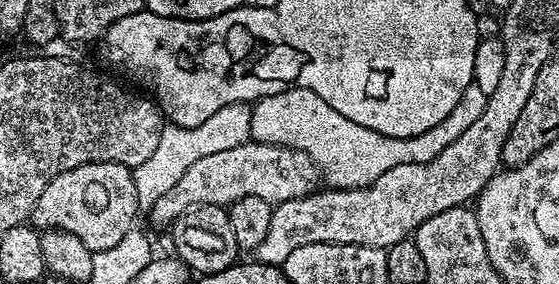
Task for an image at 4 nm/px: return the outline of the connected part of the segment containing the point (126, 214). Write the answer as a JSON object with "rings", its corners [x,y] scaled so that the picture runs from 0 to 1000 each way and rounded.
{"rings":[[[154,574],[147,588],[132,588],[125,602],[111,602],[82,644],[82,673],[68,687],[68,715],[61,715],[55,789],[66,810],[109,806],[125,813],[125,827],[147,842],[165,894],[190,884],[190,870],[206,870],[245,789],[243,761],[252,746],[247,729],[247,673],[240,673],[236,595],[211,574]]]}

